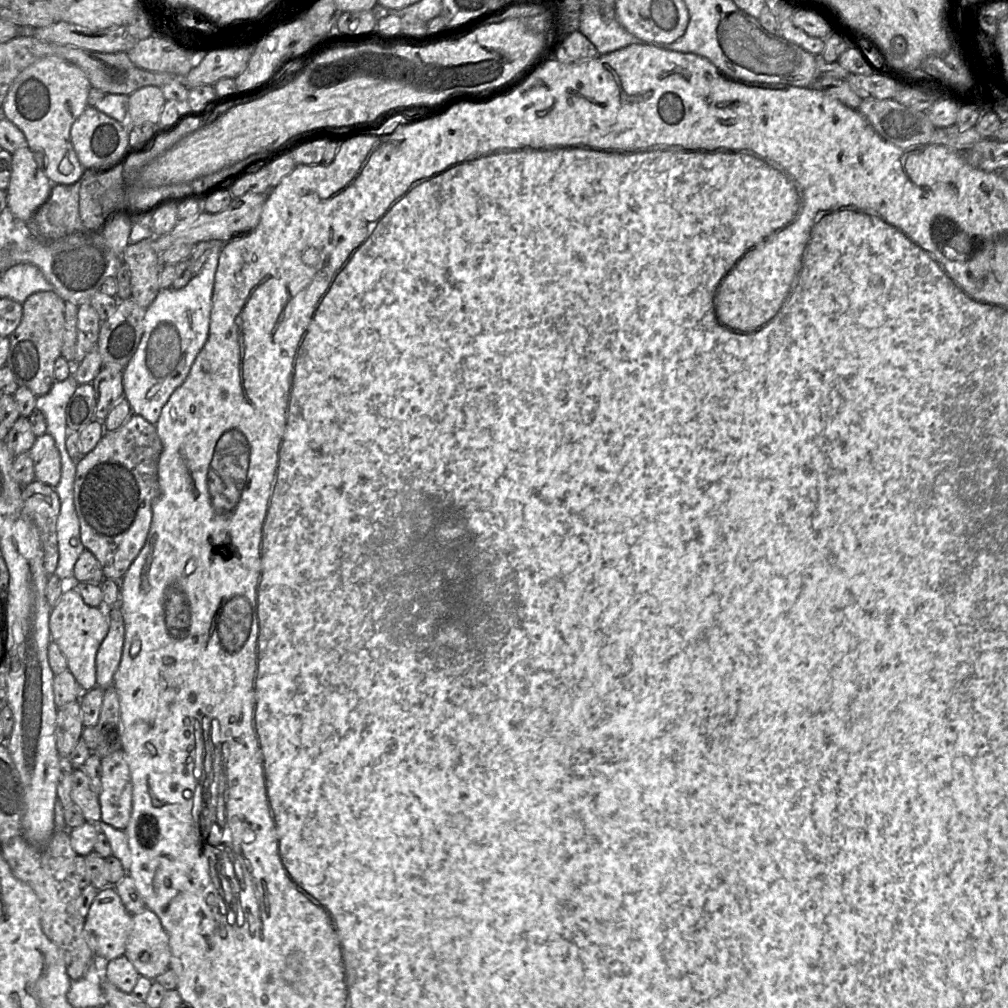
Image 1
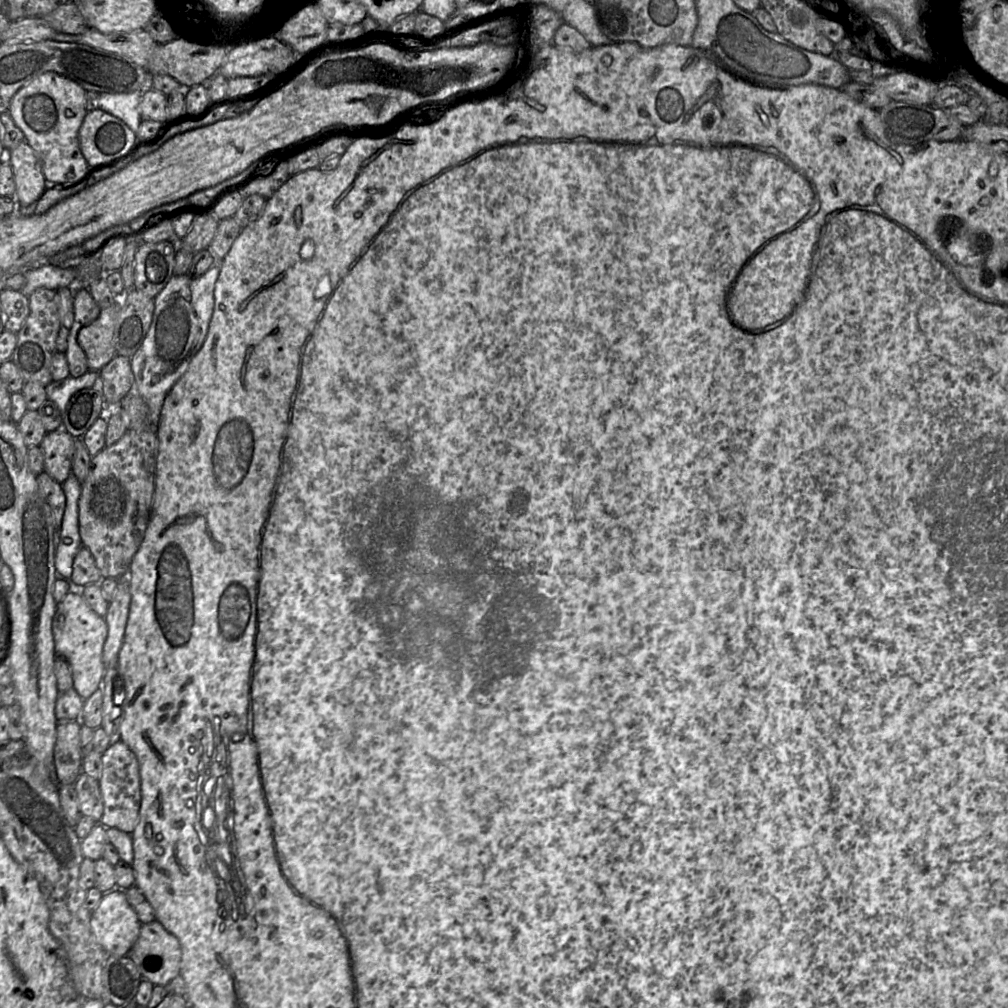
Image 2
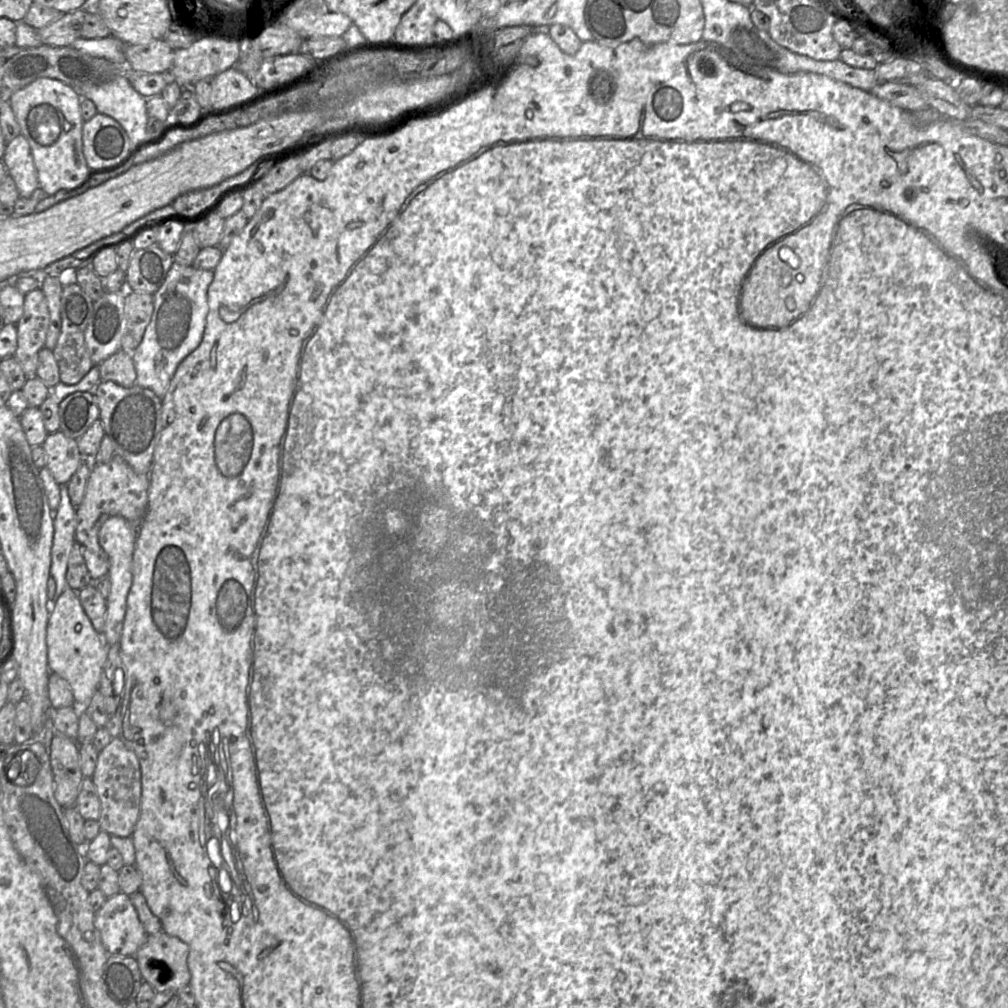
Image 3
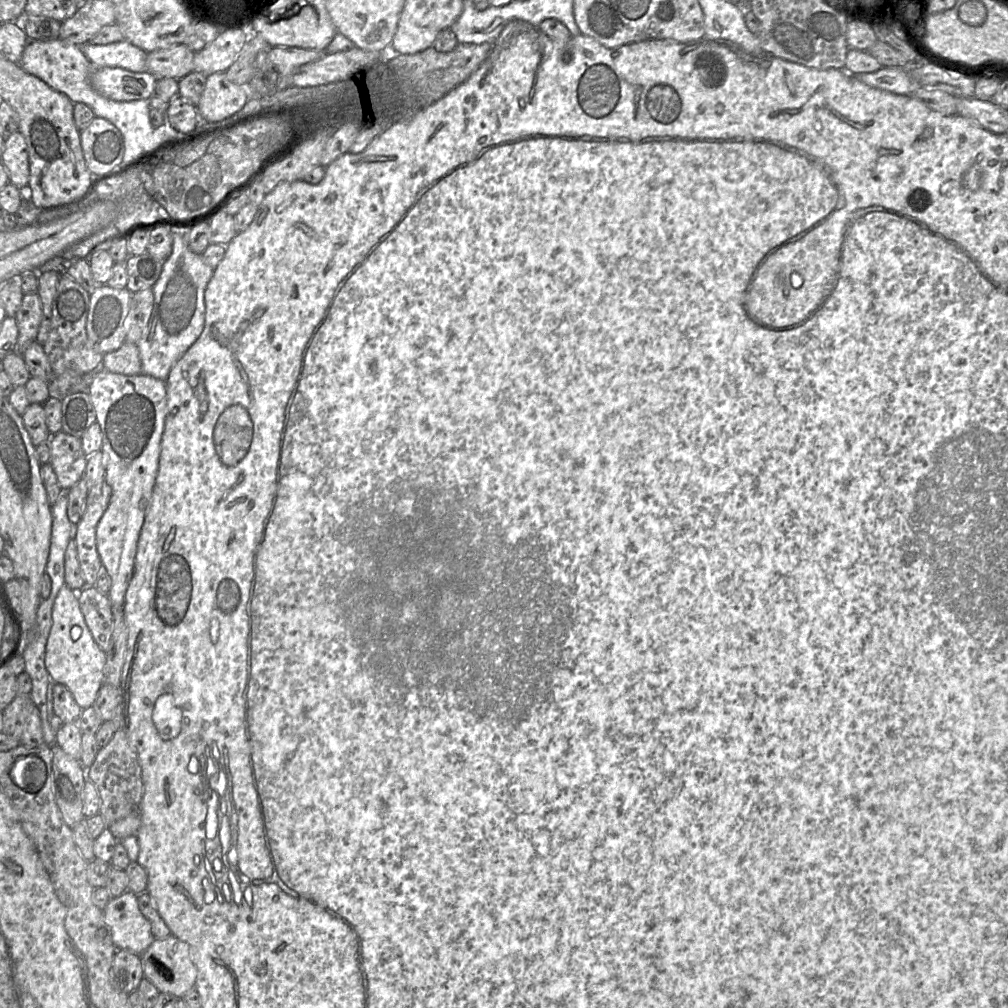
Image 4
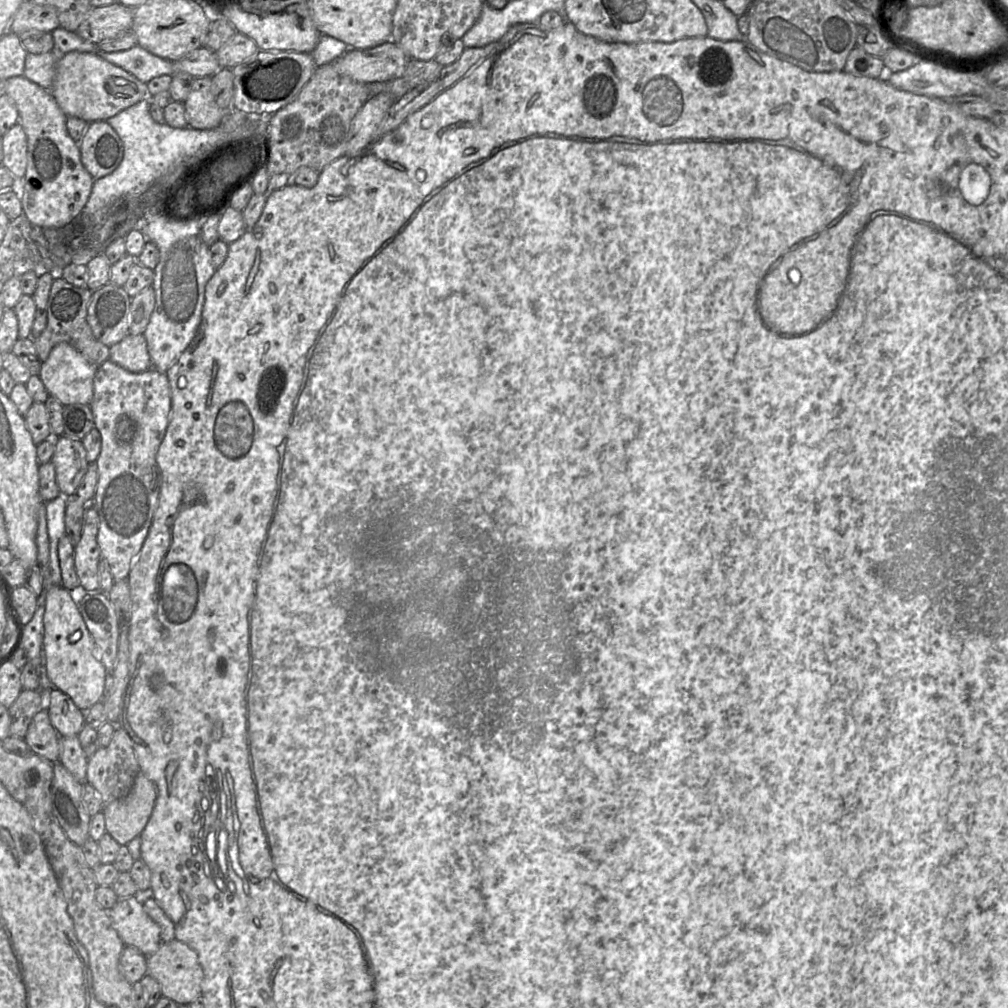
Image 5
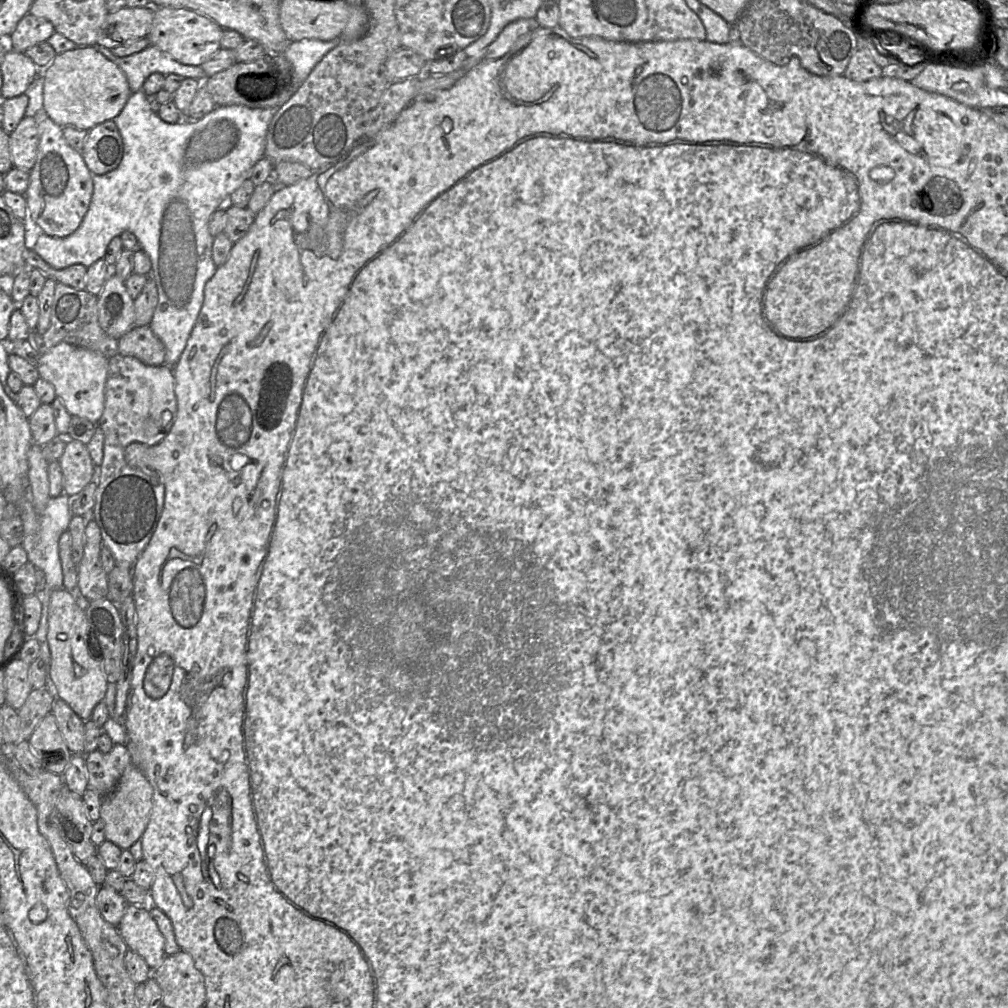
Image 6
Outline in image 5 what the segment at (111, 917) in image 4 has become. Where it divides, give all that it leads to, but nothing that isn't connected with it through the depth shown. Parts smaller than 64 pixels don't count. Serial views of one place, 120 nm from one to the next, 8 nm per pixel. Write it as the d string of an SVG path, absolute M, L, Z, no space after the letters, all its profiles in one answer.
M141 896L120 898L109 914L125 946L135 947L150 956L162 943L161 933L159 926L145 912Z

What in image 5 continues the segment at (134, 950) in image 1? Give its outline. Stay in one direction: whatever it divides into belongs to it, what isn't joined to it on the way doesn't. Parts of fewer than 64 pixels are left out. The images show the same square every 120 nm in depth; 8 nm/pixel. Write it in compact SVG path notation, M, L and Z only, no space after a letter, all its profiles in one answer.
M173 939L162 942L158 950L147 957L147 968L150 974L160 985L162 996L169 998L178 1005L189 1005L201 997L203 969L199 963L197 953L185 943Z

